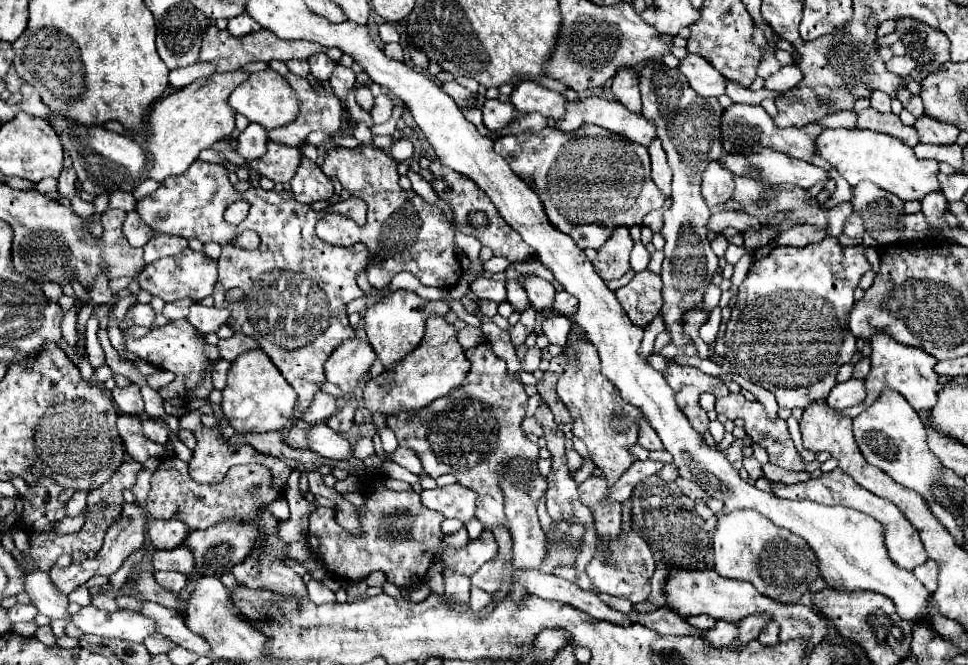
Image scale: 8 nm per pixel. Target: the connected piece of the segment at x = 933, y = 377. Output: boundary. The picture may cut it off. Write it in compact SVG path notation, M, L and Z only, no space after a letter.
M877 333L871 339L871 371L865 379L867 385L867 399L865 399L865 407L869 407L881 391L885 389L893 389L899 391L913 409L921 411L921 409L933 409L937 403L937 383L939 383L939 375L933 371L937 359L931 357L925 351L919 351L915 347L907 347L897 343L895 339L887 337L885 333Z

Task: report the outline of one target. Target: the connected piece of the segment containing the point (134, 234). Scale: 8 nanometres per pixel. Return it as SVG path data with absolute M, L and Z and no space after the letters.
M133 210L127 213L123 224L123 234L133 247L143 247L155 235L155 231L148 225L145 225L141 221L141 217Z

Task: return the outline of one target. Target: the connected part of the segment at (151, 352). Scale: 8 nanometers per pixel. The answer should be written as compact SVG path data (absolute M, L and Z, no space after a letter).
M187 319L169 321L163 327L153 327L141 339L125 337L125 341L127 341L129 351L137 353L143 361L155 365L157 369L167 369L167 371L173 371L175 375L185 375L185 391L187 393L195 391L195 387L203 379L203 373L209 369L209 363L211 363L203 353L203 347L207 345L205 337L199 331L195 331L195 327Z

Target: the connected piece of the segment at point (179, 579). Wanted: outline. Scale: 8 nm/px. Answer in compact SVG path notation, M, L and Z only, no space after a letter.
M159 571L157 573L157 583L173 593L179 593L187 585L187 575L183 573L173 573L173 571Z

